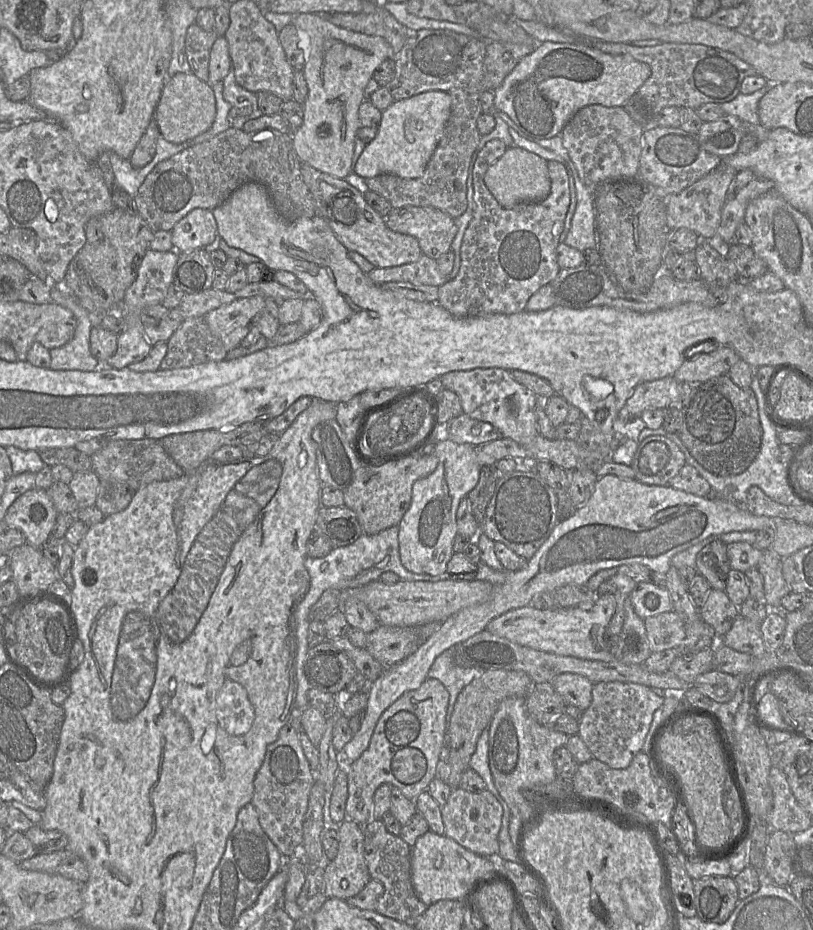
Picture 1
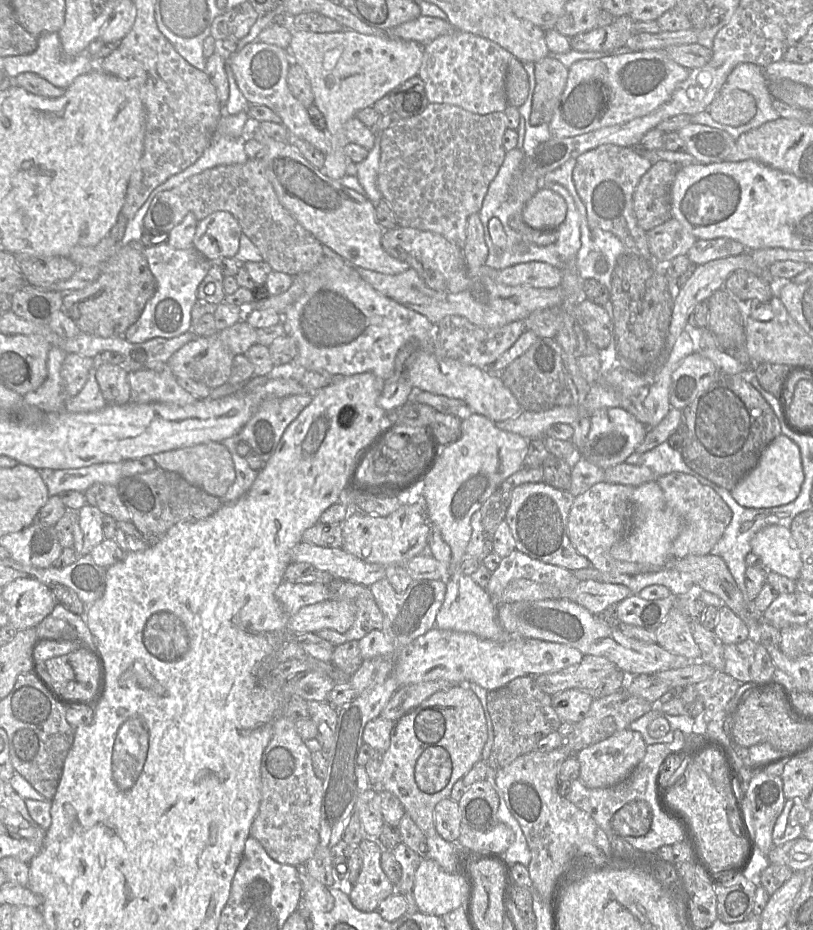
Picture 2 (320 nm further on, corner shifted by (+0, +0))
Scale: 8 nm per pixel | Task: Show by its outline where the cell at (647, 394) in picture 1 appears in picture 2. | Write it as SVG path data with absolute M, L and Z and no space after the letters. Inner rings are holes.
M622 408L601 409L591 416L591 426L579 456L595 466L607 470L622 464L643 442L648 428Z

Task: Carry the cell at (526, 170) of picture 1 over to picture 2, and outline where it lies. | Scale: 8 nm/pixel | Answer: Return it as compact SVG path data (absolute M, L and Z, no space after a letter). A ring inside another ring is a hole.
M541 187L526 203L522 217L535 229L557 229L564 222L567 206L564 199L549 187Z

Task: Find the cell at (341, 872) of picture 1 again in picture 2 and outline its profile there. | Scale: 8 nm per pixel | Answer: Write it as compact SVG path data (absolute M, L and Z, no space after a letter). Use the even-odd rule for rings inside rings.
M365 836L358 845L362 856L362 867L357 881L351 887L341 885L352 904L362 912L376 911L379 904L395 893L394 884L381 867L383 848L377 840Z

